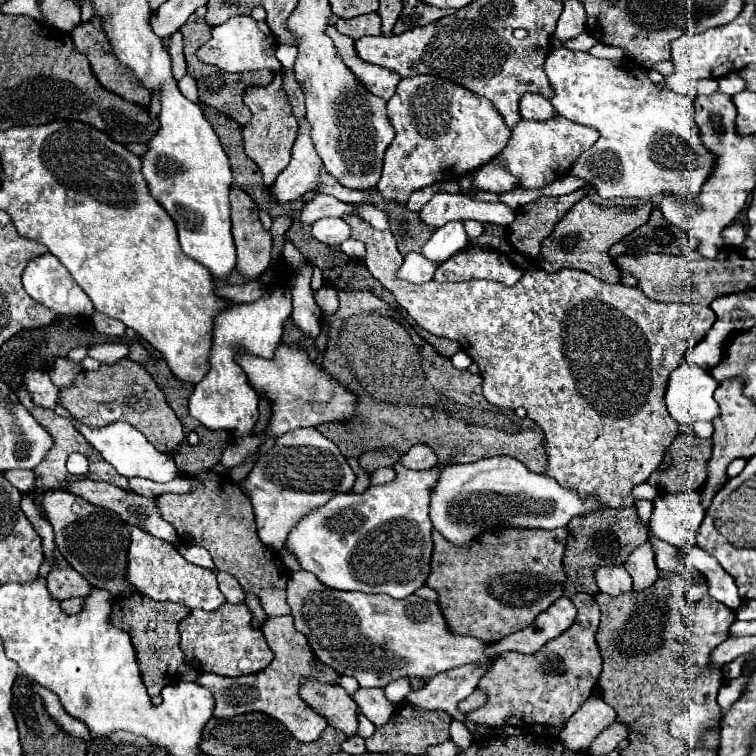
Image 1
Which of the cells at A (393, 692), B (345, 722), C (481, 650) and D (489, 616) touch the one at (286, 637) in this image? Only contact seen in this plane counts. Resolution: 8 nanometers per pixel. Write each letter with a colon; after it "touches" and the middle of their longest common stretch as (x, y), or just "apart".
A: apart
B: touches (307, 703)
C: touches (311, 647)
D: apart

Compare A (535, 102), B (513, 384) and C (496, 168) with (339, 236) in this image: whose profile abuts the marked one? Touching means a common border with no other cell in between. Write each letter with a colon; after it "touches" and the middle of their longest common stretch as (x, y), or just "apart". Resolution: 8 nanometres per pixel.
A: apart
B: touches (349, 226)
C: apart

